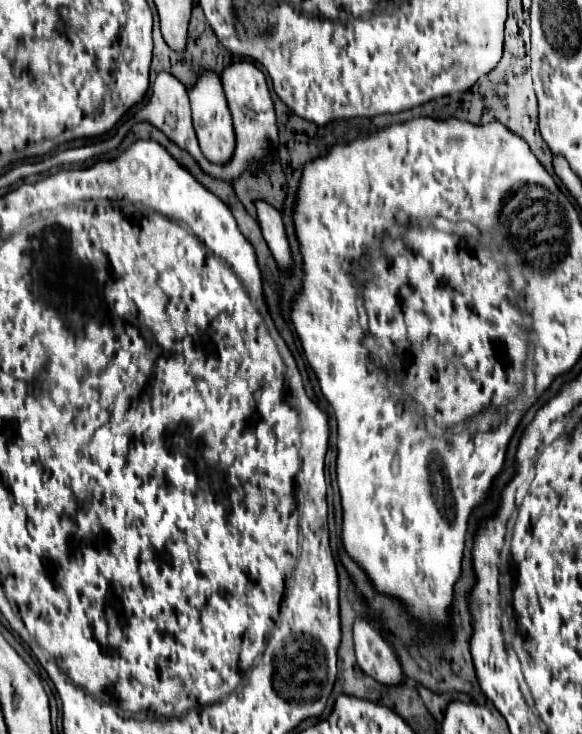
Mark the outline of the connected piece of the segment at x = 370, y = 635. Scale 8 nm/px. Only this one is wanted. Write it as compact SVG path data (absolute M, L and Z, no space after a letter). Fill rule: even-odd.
M357 620L353 626L353 634L355 656L361 670L381 684L401 684L401 664L391 646L375 632L375 628L365 620Z

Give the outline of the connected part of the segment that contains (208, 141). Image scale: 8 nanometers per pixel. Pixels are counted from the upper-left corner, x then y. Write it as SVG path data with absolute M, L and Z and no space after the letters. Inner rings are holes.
M203 72L197 80L197 84L189 90L191 110L193 110L193 126L197 132L197 140L201 146L203 156L213 164L229 164L229 160L235 154L235 128L233 118L227 106L225 92L221 88L221 80L213 72Z

